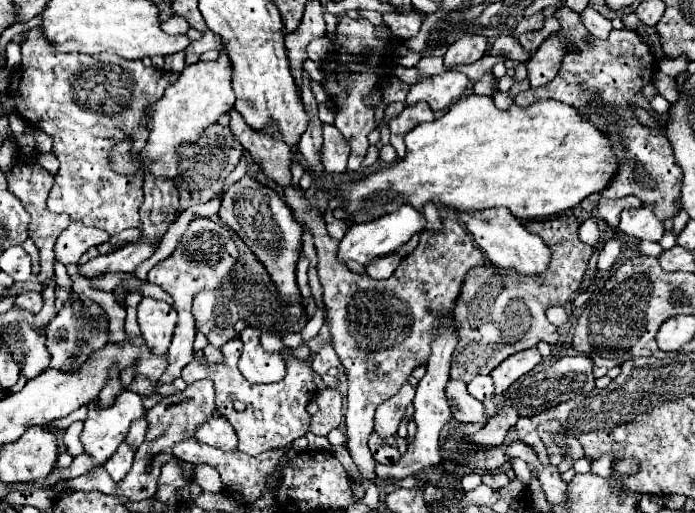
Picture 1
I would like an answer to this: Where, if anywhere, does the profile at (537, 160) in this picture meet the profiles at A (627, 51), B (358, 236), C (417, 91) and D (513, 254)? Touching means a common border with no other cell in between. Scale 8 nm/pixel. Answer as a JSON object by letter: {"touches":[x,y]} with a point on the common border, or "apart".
{"A":{"touches":[587,120]},"B":{"touches":[388,213]},"C":{"touches":[454,101]},"D":{"touches":[490,208]}}

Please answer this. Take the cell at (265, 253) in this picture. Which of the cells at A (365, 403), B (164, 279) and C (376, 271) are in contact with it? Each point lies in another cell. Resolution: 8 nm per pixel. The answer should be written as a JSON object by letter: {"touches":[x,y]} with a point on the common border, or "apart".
{"A":{"touches":[292,213]},"B":{"touches":[226,224]},"C":"apart"}

